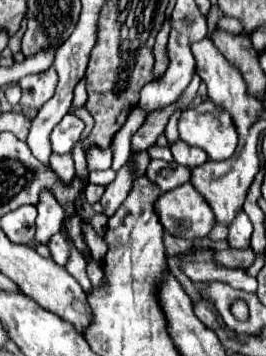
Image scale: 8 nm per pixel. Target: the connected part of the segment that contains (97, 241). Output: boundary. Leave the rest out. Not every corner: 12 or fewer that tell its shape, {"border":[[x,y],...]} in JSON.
{"border":[[82,222],[92,258],[102,264],[106,242],[94,234],[88,222]]}

